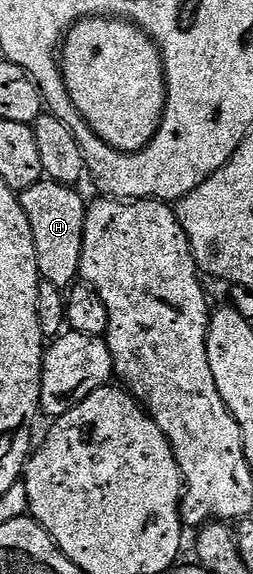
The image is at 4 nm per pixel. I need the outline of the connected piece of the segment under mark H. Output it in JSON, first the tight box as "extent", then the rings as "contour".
{"extent":[19,179,86,290],"contour":[[[42,179],[34,183],[34,187],[19,194],[20,206],[34,235],[34,251],[38,259],[40,280],[54,283],[54,287],[63,290],[77,284],[82,263],[86,201],[83,201],[76,192],[73,186]]]}

